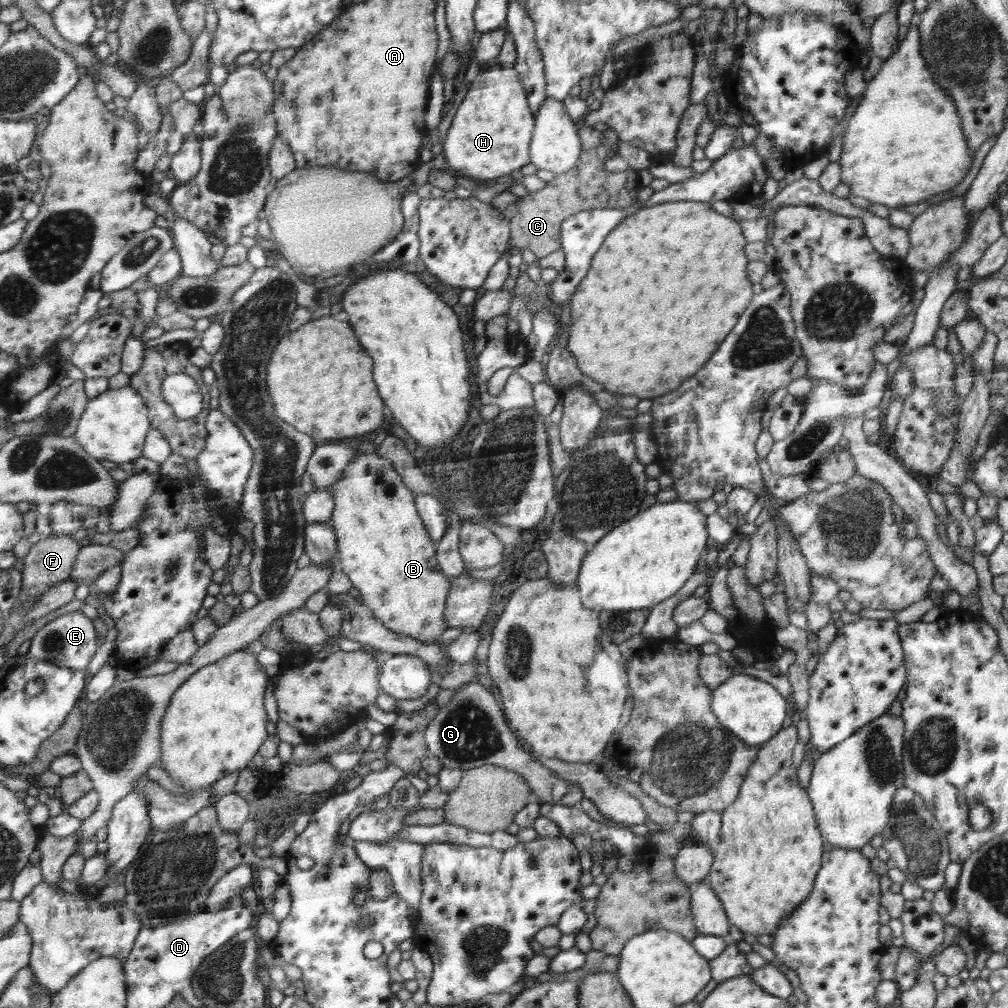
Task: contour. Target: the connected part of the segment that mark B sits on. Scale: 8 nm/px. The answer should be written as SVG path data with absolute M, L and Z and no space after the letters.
M362 453L346 467L341 480L330 489L335 507L328 523L337 538L338 567L348 576L351 586L358 588L361 600L369 606L374 616L395 633L417 638L426 644L437 644L439 636L448 628L444 621L446 596L450 580L437 561L437 546L420 520L416 498L394 471L392 463L378 455Z

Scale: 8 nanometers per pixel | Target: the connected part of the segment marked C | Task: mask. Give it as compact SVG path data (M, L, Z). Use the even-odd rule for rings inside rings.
M582 127L581 130L581 156L576 165L565 173L557 174L551 182L546 184L539 192L529 193L527 196L516 196L510 191L504 191L494 196L491 205L496 207L510 223L512 230L512 245L515 250L530 250L537 258L542 258L558 250L561 238L561 225L565 220L579 212L592 209L620 209L629 208L632 202L636 203L638 194L638 174L636 169L629 168L622 172L608 172L604 168L604 162L608 160L608 154L618 154L618 136L616 131L607 129L600 131L594 127Z

